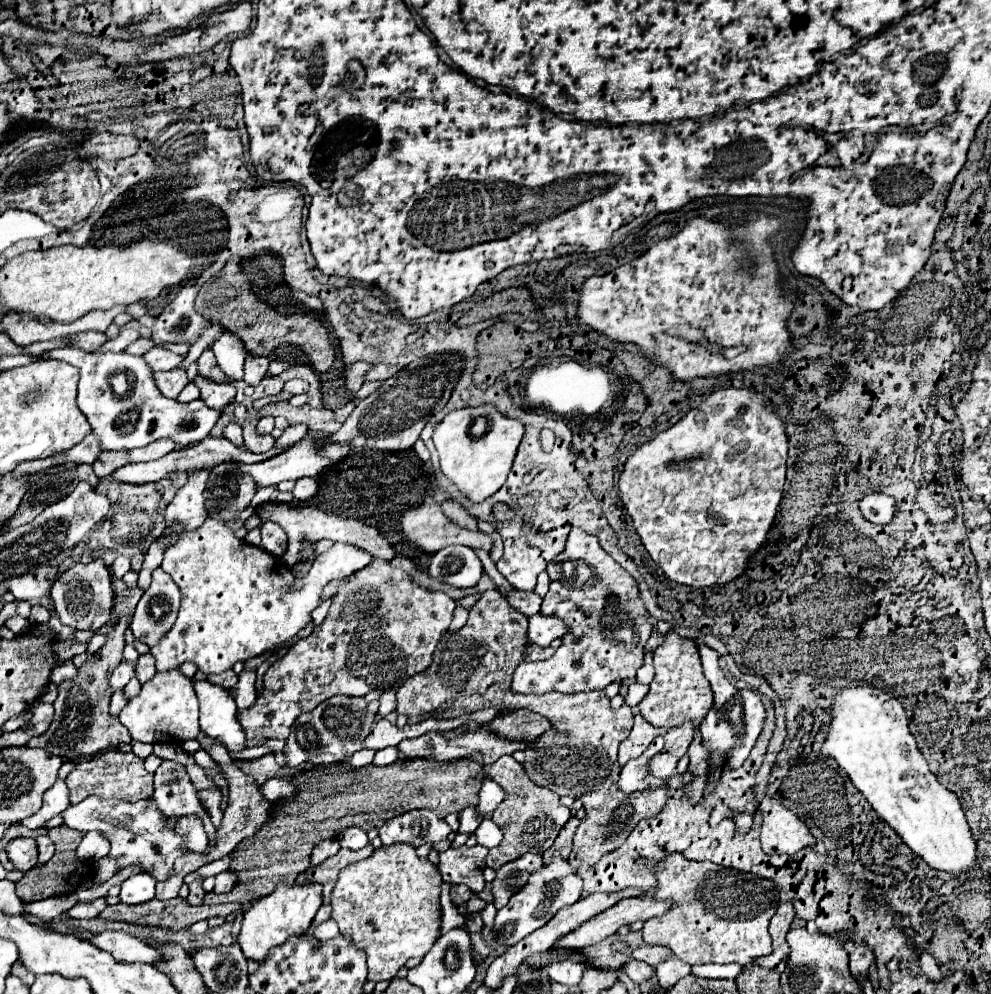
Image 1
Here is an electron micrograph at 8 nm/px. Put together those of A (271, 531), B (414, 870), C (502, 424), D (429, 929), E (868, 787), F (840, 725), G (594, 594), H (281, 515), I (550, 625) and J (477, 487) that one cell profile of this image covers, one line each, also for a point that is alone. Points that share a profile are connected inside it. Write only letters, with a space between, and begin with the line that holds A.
A
B D
C J
E F
G
H
I

